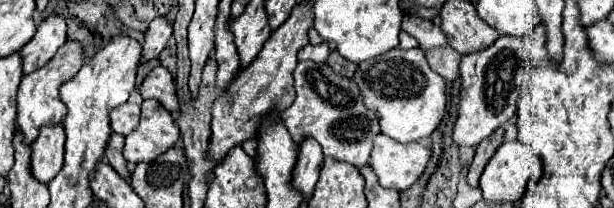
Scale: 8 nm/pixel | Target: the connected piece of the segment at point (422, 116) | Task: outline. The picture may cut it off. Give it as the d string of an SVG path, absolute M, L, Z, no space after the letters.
M420 47L416 49L390 49L384 55L372 57L358 65L352 81L364 97L364 105L376 111L380 121L380 133L400 143L424 141L438 127L446 113L446 83L434 73Z

